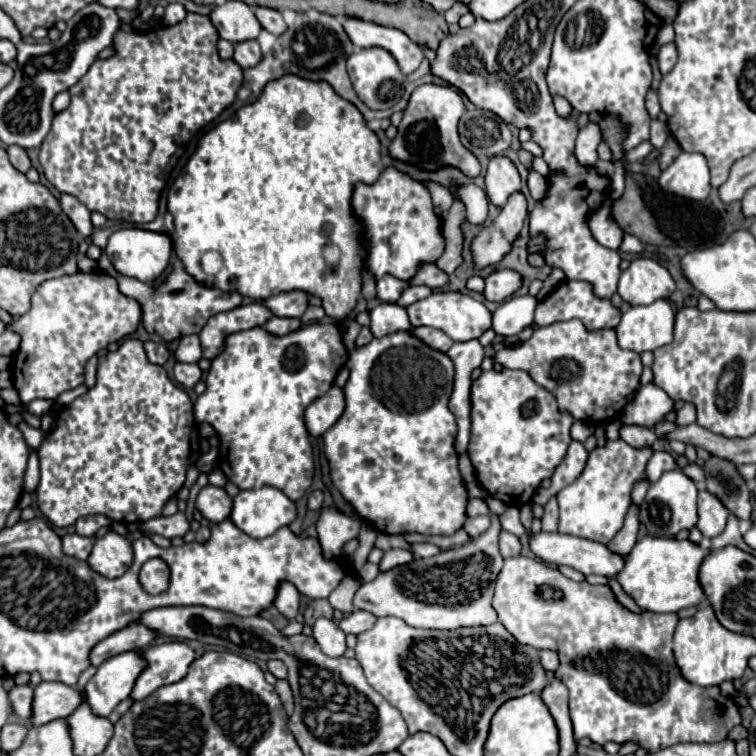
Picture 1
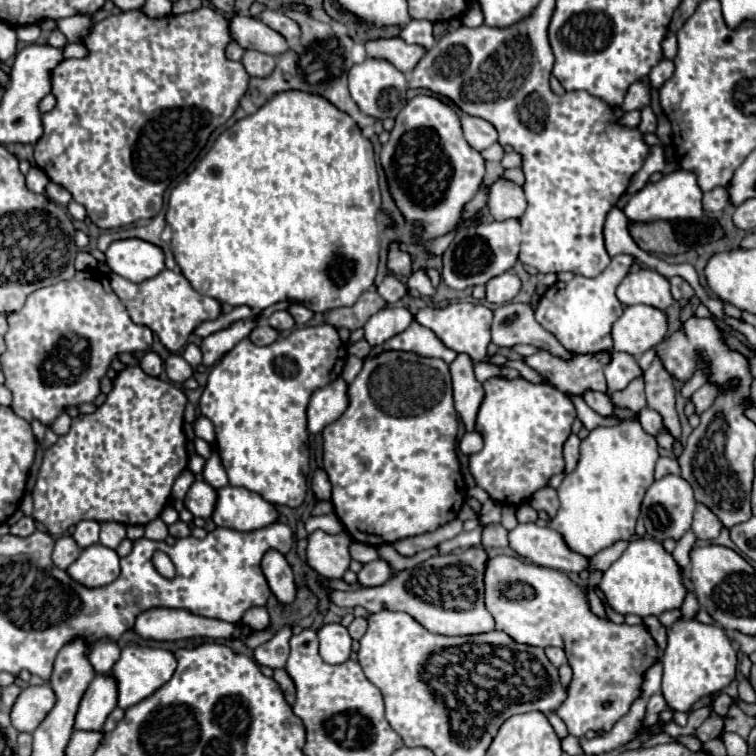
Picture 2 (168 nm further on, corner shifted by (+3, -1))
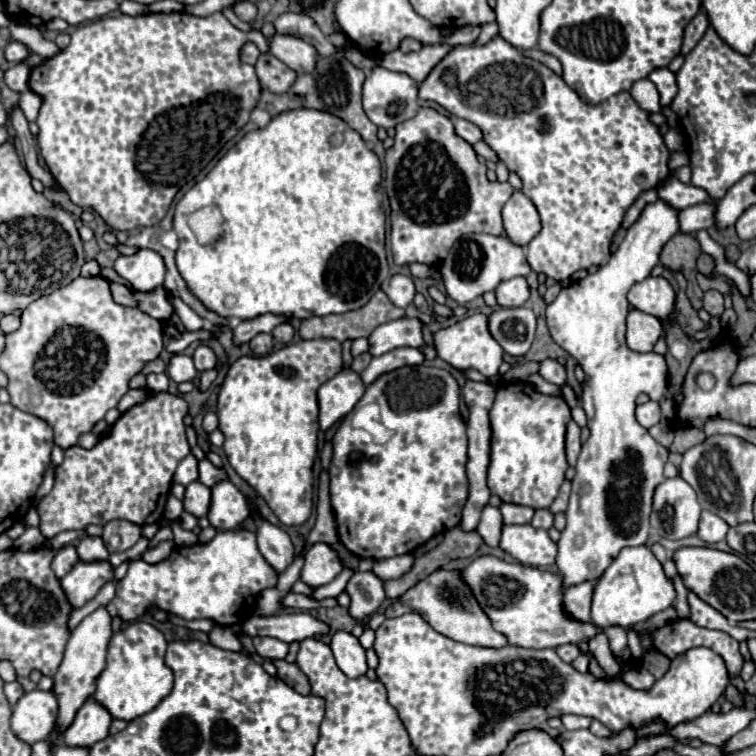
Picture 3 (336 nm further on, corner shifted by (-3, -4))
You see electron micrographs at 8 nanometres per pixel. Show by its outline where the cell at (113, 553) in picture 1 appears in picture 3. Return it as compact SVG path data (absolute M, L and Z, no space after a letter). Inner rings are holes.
M78 562L64 578L60 578L60 588L72 608L82 608L108 580L112 580L112 576L112 566L108 562Z

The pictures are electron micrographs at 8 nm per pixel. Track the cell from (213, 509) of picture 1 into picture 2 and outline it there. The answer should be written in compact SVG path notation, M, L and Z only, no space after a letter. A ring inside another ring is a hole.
M194 481L194 485L190 487L190 491L184 499L184 505L194 517L208 519L214 513L216 499L218 499L218 493L212 485L208 485L206 481Z

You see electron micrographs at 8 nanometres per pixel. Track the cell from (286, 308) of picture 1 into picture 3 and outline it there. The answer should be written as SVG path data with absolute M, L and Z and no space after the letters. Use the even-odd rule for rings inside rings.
M284 322L284 324L278 324L274 330L272 330L272 336L274 336L274 340L278 342L278 344L290 344L292 340L294 340L294 328L288 324L288 322Z

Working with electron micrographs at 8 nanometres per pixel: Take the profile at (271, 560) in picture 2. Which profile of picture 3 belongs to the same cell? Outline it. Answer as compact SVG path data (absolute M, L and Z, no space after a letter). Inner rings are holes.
M256 518L256 538L266 562L274 566L278 574L282 574L294 560L294 546L290 536L282 528L272 526L268 520Z

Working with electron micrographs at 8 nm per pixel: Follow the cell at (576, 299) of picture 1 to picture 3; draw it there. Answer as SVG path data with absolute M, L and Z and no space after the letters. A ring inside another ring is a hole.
M662 200L648 204L638 222L628 228L622 244L618 246L618 250L612 254L612 258L608 260L606 266L602 266L596 274L588 274L584 280L574 282L568 288L562 288L562 292L558 294L558 298L546 308L546 324L550 330L550 336L554 338L556 344L560 344L568 354L572 354L578 364L584 370L584 388L582 388L582 408L588 416L588 428L590 428L590 438L588 442L582 446L582 452L578 456L576 462L576 476L572 480L572 494L570 494L570 504L566 510L566 528L562 532L562 538L558 542L558 556L556 556L556 566L558 572L562 576L562 590L568 590L570 586L582 584L586 580L596 580L602 576L602 572L608 568L608 564L618 556L618 552L626 546L640 546L646 544L648 540L648 530L650 530L650 522L648 516L652 512L652 496L656 486L664 480L662 468L668 460L668 448L664 448L662 444L658 444L648 432L646 428L642 428L634 416L634 400L638 394L646 393L653 401L660 401L668 390L668 368L666 368L666 358L662 354L638 354L634 350L630 350L624 342L624 318L630 310L630 304L626 300L626 294L630 290L630 286L638 280L644 280L650 276L652 268L658 264L658 256L662 252L662 246L678 232L678 212L672 210L668 204L664 204ZM628 452L638 452L640 462L638 462L638 472L642 476L640 482L640 496L642 496L642 506L640 506L640 516L644 522L636 522L632 524L630 530L622 530L618 526L614 526L614 520L608 514L608 500L606 500L606 492L608 486L614 480L614 464L618 464L620 460L624 460L624 456ZM582 534L584 536L584 544L580 548L574 546L574 538Z

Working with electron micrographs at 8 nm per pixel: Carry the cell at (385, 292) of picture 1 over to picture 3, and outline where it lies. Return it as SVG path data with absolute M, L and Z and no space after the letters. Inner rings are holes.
M404 274L392 276L392 278L390 278L390 284L388 284L388 290L386 290L388 298L392 300L392 304L396 304L396 306L400 306L400 308L406 308L406 306L412 302L414 292L416 292L416 290L414 290L412 278L408 278L408 276L404 276Z

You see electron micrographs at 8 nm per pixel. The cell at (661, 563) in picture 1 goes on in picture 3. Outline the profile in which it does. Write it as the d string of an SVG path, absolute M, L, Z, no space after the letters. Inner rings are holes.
M636 546L636 548L622 548L614 562L604 570L598 578L592 594L592 624L598 628L608 626L630 626L636 622L644 622L656 612L666 610L676 600L674 584L666 578L660 562L654 558L650 548Z

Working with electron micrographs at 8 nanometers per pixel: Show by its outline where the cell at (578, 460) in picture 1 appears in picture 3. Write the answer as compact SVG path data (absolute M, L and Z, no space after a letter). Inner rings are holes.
M570 420L568 426L566 426L566 456L568 456L568 464L574 466L576 464L576 458L580 454L580 426Z

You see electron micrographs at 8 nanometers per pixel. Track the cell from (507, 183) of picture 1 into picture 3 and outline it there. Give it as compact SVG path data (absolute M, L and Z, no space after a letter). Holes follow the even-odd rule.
M514 190L512 198L506 202L502 218L506 236L518 246L528 246L530 240L542 230L536 206L518 190Z

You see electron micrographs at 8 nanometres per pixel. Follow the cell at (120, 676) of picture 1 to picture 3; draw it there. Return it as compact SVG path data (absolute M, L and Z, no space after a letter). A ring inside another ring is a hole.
M92 698L84 702L84 706L76 712L74 722L64 730L64 744L66 746L80 746L80 748L90 748L92 744L104 740L108 736L112 718L100 704L96 704Z

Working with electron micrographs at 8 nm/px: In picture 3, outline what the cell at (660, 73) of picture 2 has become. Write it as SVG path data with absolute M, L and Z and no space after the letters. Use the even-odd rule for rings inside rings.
M658 68L654 70L650 76L648 76L656 88L658 88L658 94L660 94L660 106L668 106L676 92L678 92L678 86L676 86L676 76L668 70L668 68Z

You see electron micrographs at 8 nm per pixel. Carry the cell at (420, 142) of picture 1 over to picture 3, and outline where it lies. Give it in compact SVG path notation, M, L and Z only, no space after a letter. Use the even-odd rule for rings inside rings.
M420 108L412 120L396 126L394 146L386 150L386 194L390 198L390 220L392 220L392 258L396 264L422 262L438 268L452 248L452 244L470 232L484 232L500 236L502 228L502 206L512 196L512 190L504 190L498 182L486 178L486 166L478 162L474 148L460 136L456 136L448 116L432 110Z

